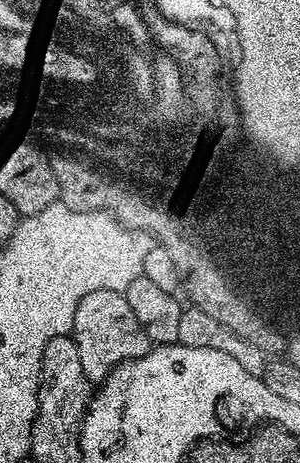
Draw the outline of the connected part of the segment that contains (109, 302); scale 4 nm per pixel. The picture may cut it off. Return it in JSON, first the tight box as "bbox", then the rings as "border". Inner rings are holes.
{"bbox":[72,290,152,384],"border":[[[120,290],[88,292],[88,296],[76,304],[72,337],[80,351],[84,376],[91,384],[102,383],[127,358],[139,358],[152,348],[150,337],[144,332],[140,320],[136,320],[132,308],[128,308],[125,293]]]}

